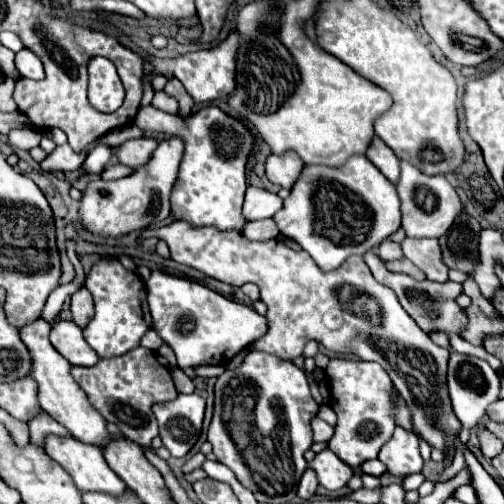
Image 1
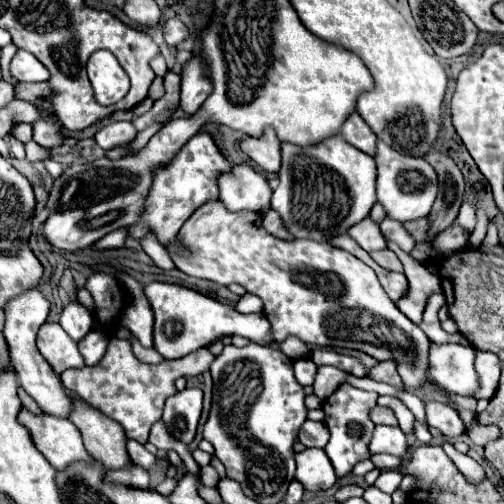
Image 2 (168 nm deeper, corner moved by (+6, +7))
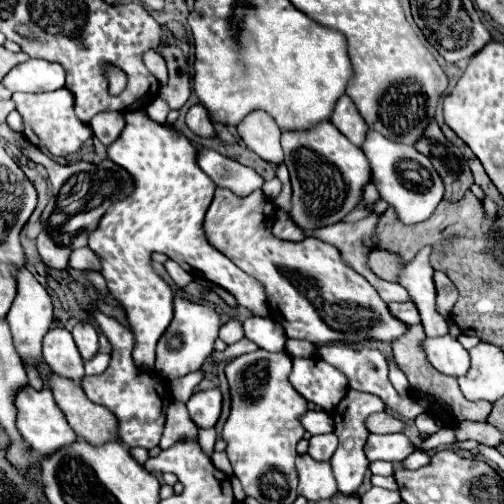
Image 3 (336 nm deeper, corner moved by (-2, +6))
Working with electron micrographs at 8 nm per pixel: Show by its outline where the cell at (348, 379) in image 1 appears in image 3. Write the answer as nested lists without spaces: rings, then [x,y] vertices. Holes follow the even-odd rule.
[[[350,389],[348,395],[332,411],[332,419],[334,419],[334,425],[336,425],[334,433],[340,439],[340,445],[338,445],[338,451],[334,453],[330,463],[332,463],[334,479],[338,483],[338,491],[344,493],[344,495],[358,495],[358,487],[362,485],[364,473],[370,465],[370,461],[364,455],[364,445],[366,445],[366,439],[370,435],[366,425],[364,425],[364,419],[372,413],[378,413],[378,411],[384,411],[384,403],[380,401],[380,397],[374,397],[370,393],[360,393],[360,391],[354,391],[354,389]]]

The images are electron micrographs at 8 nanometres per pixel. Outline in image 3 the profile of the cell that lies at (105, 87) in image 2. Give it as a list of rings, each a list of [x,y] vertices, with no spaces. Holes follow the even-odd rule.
[[[106,69],[110,81],[110,93],[120,93],[126,87],[126,75],[120,69]]]

